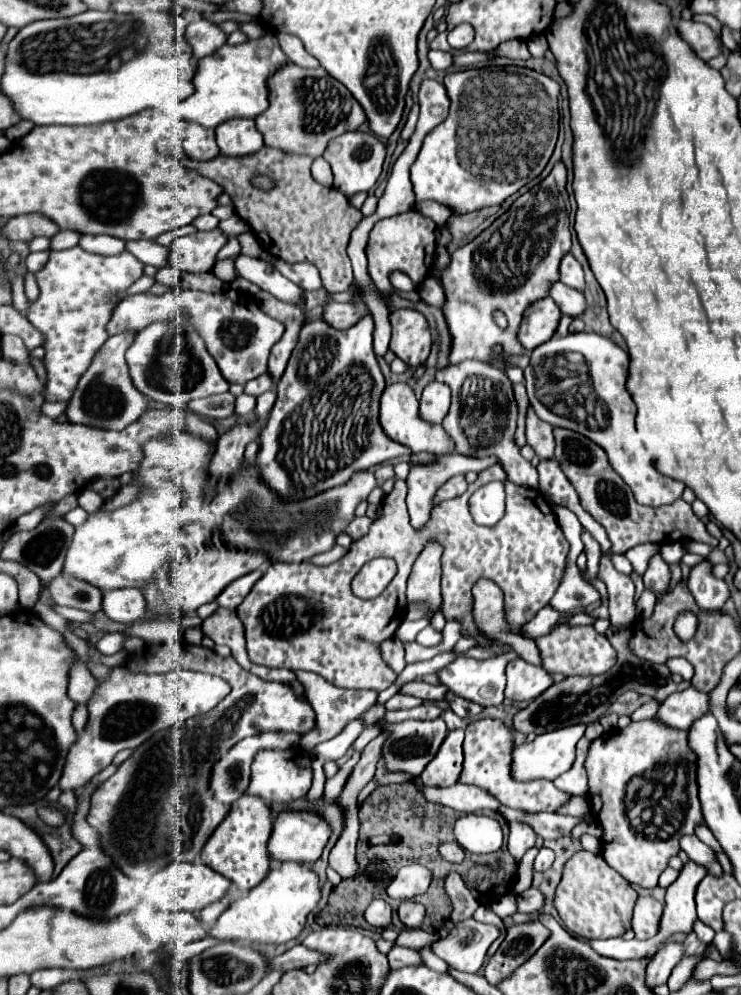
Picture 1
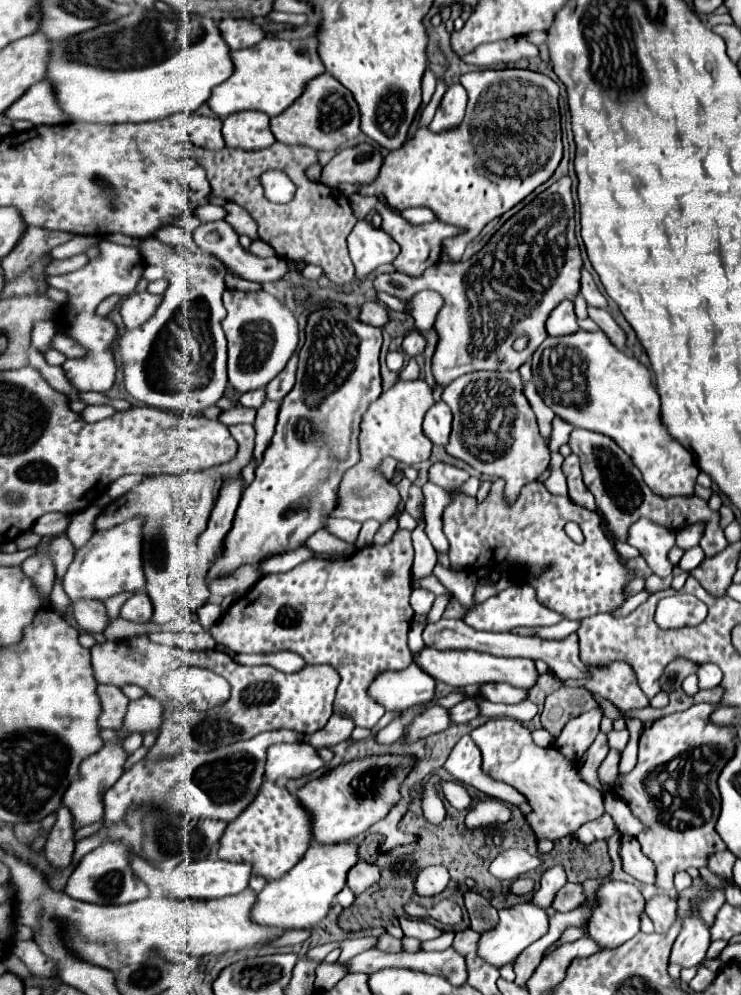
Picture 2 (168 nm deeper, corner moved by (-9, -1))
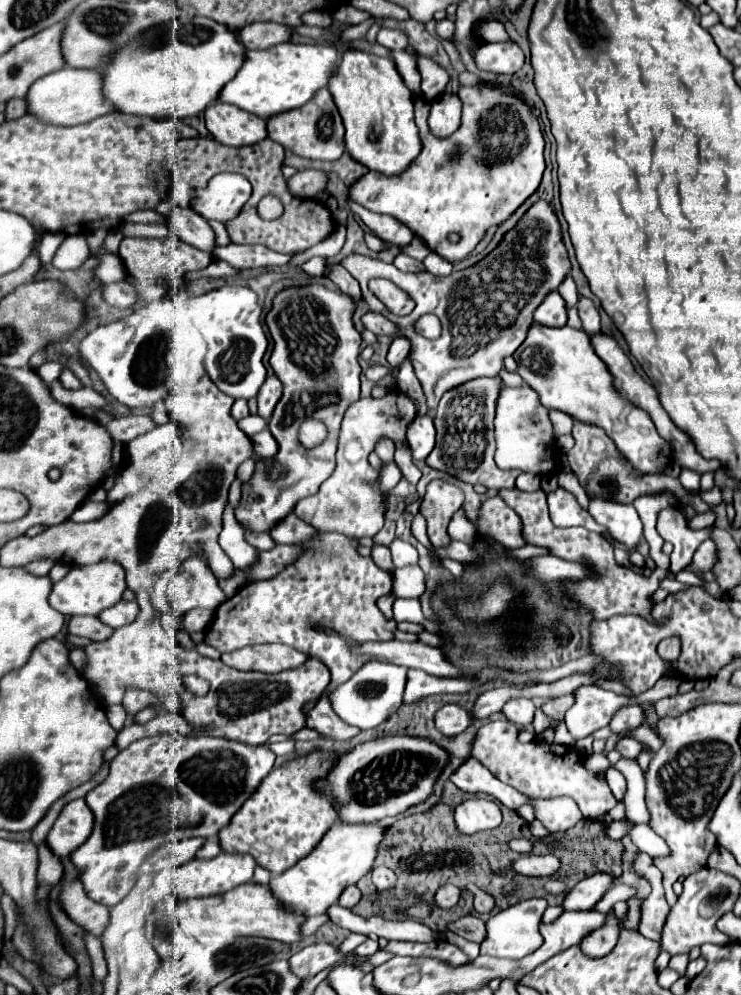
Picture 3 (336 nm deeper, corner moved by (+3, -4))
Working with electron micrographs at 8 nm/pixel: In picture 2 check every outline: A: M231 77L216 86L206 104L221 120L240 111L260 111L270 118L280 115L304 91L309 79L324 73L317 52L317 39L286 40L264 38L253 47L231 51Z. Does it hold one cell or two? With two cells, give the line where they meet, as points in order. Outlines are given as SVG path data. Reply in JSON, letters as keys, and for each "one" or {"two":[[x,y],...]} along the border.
{"A":"one"}

